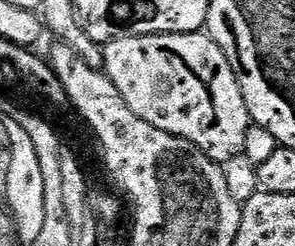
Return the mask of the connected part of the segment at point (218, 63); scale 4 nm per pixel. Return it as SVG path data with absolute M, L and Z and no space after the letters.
M203 31L199 32L162 32L159 36L120 36L117 40L111 40L109 44L103 45L104 67L103 71L114 82L114 86L118 86L118 92L122 94L122 98L126 102L126 106L130 106L130 110L134 110L134 114L138 114L138 118L142 118L146 122L150 122L150 126L158 126L158 130L166 130L166 134L174 134L186 138L186 142L190 142L200 151L205 152L211 160L217 162L225 162L231 156L240 156L244 150L244 143L248 137L248 129L250 127L250 117L248 115L248 106L244 101L244 92L240 89L240 78L237 69L234 67L230 57L221 50L218 42L214 42L211 36Z

